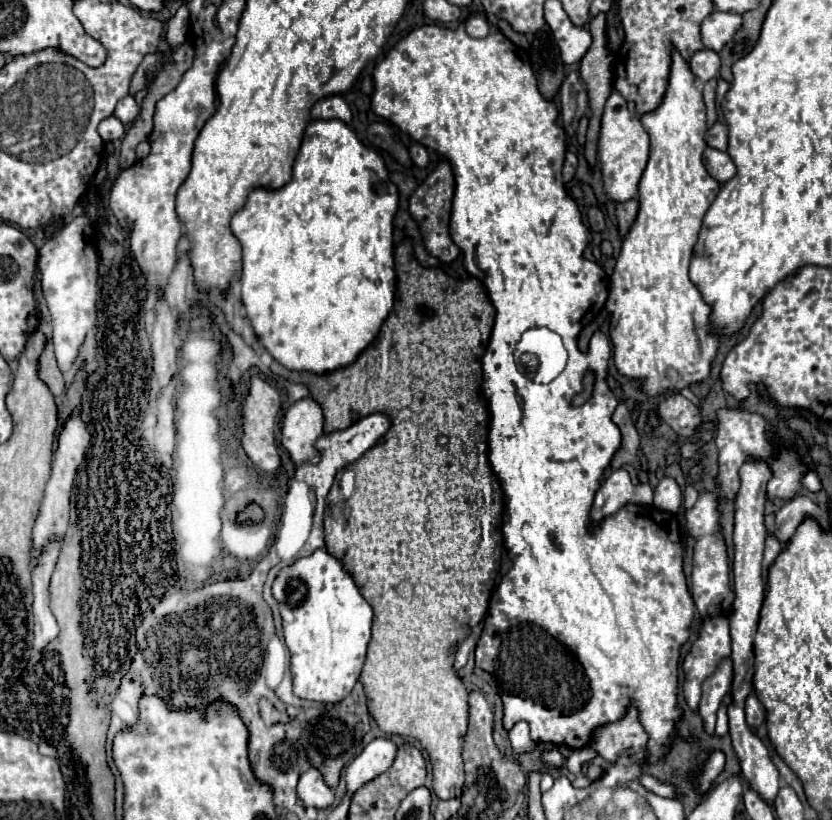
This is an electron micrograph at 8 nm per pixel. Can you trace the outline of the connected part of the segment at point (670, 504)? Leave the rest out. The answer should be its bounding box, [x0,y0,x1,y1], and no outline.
[653,477,683,513]

